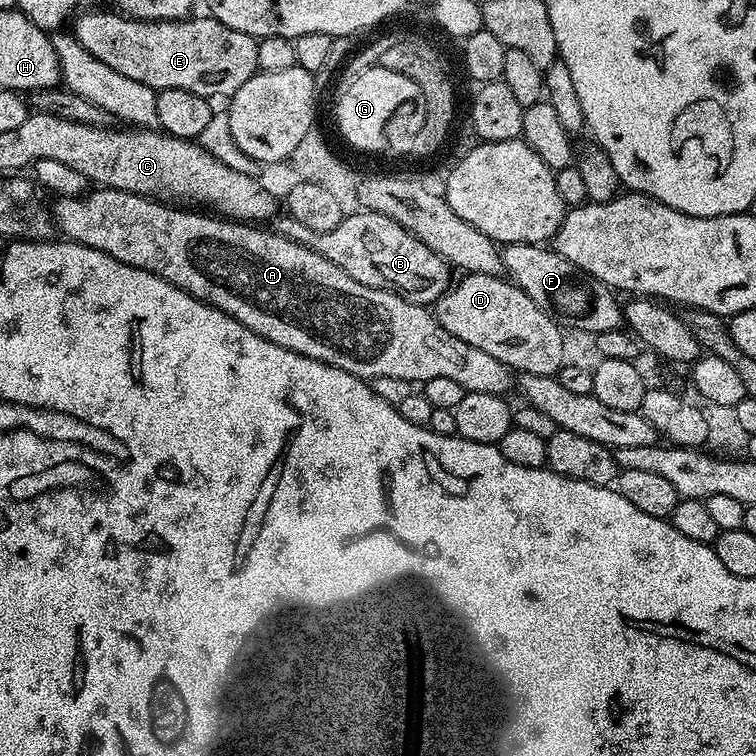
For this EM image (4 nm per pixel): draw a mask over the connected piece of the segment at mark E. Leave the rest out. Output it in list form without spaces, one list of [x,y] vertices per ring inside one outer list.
[[[90,8],[75,13],[70,24],[70,32],[82,49],[88,50],[111,69],[118,70],[119,74],[134,78],[152,89],[173,88],[190,90],[209,98],[231,98],[258,71],[257,37],[242,34],[242,30],[230,30],[230,26],[218,22],[211,14],[193,15],[182,20],[133,20],[116,10],[103,12],[100,8]]]

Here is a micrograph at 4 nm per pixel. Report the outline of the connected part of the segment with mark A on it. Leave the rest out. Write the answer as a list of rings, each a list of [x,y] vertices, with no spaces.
[[[103,186],[97,187],[82,196],[61,196],[55,203],[51,205],[52,219],[55,220],[57,229],[67,239],[77,240],[78,243],[90,246],[94,250],[102,250],[102,254],[110,254],[110,258],[118,258],[118,262],[122,262],[126,266],[134,266],[138,270],[158,274],[166,282],[178,286],[182,291],[190,293],[191,296],[197,296],[199,300],[213,304],[218,310],[222,310],[238,322],[242,322],[242,326],[254,330],[254,334],[258,334],[286,350],[294,350],[298,354],[309,356],[318,362],[329,364],[335,368],[341,368],[361,378],[377,376],[378,378],[402,378],[413,382],[423,382],[430,378],[451,378],[454,382],[458,382],[458,386],[462,386],[465,392],[481,392],[482,394],[504,396],[508,394],[511,388],[513,391],[513,369],[506,367],[502,362],[498,362],[498,358],[494,358],[494,354],[486,354],[486,350],[478,350],[478,346],[470,346],[470,342],[462,342],[462,338],[454,338],[454,334],[447,332],[425,305],[415,304],[414,301],[407,300],[405,296],[399,296],[381,288],[362,286],[362,282],[354,282],[354,278],[350,278],[350,274],[346,274],[346,270],[338,270],[338,266],[334,266],[334,262],[322,258],[322,254],[302,246],[298,242],[290,242],[290,238],[282,238],[274,231],[265,230],[263,232],[260,229],[263,227],[253,226],[248,222],[217,218],[215,215],[212,215],[213,217],[203,216],[200,213],[203,211],[200,210],[183,212],[180,208],[171,208],[168,205],[171,203],[161,202],[156,198],[139,196],[133,192],[123,192],[117,188],[105,188]]]

